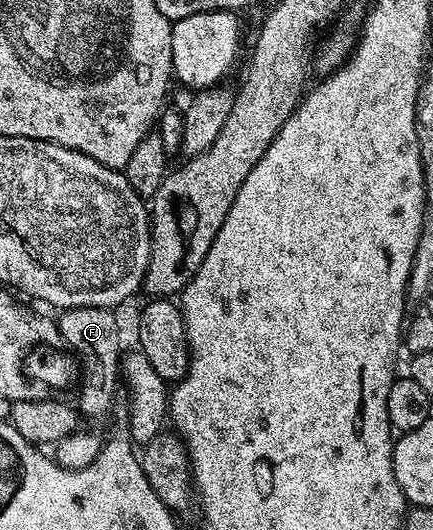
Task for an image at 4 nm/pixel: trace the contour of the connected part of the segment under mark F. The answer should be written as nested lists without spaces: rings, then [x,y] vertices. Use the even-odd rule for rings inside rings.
[[[75,307],[62,310],[58,315],[61,316],[56,316],[55,322],[61,331],[64,346],[79,360],[81,392],[77,395],[76,406],[82,416],[90,415],[97,419],[112,409],[117,387],[119,391],[123,358],[121,327],[113,316],[116,314],[107,307]]]

